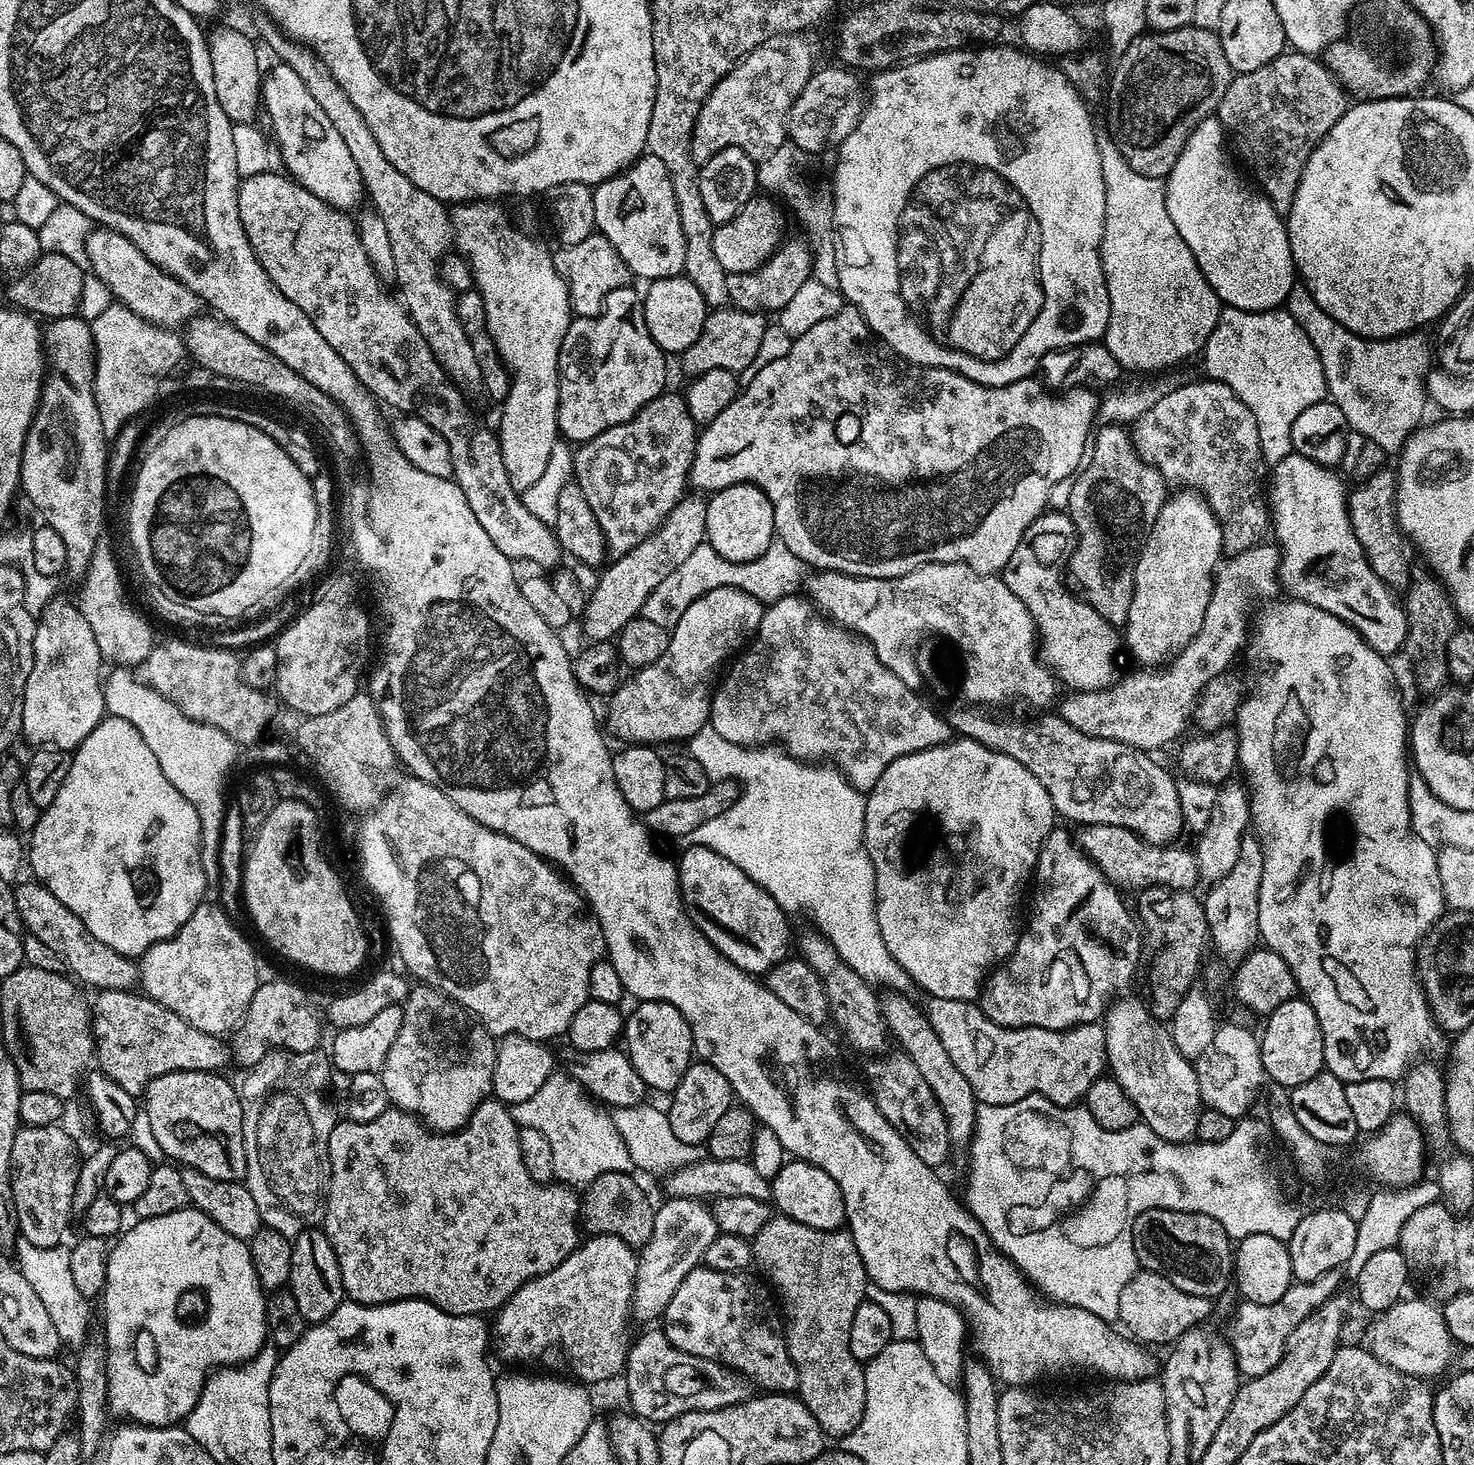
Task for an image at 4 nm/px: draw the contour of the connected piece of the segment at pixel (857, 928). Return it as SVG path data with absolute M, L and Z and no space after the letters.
M698 730L698 734L686 741L686 751L706 770L709 781L734 780L742 785L742 791L736 801L724 809L728 816L720 814L718 818L710 818L710 822L702 822L702 826L690 830L692 836L688 835L688 840L679 837L679 847L693 848L697 844L722 854L722 858L730 858L738 870L765 888L781 908L792 914L805 912L816 923L813 924L815 931L828 939L830 946L838 950L842 962L863 980L884 990L907 993L913 987L912 980L906 970L898 966L890 950L886 950L882 930L878 930L876 871L864 848L865 793L855 788L831 763L797 760L780 746L728 742L718 730Z

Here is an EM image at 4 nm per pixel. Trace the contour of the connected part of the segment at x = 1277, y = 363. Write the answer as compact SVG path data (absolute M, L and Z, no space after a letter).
M1227 306L1221 307L1220 317L1214 326L1214 330L1210 334L1210 338L1204 343L1202 349L1202 357L1204 356L1204 368L1206 371L1207 379L1217 380L1226 386L1230 386L1230 390L1234 390L1234 394L1238 394L1238 398L1242 402L1246 402L1246 406L1252 404L1250 408L1312 408L1319 405L1321 401L1328 396L1328 388L1326 382L1326 374L1323 373L1323 366L1317 350L1314 348L1310 338L1302 330L1302 326L1295 321L1295 318L1288 313L1287 310L1280 308L1271 308L1265 312L1251 312L1250 310L1238 310L1237 308L1229 308Z

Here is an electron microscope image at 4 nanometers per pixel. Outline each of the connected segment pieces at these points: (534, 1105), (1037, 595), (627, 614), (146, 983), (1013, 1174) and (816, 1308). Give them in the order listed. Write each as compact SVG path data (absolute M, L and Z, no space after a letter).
M553 1074L546 1078L537 1091L524 1102L511 1105L512 1117L520 1128L533 1128L541 1132L550 1142L550 1151L554 1154L554 1177L559 1183L569 1186L590 1185L599 1175L610 1171L633 1171L630 1151L615 1129L611 1115L585 1091L583 1085L568 1074Z
M1060 510L1045 511L1026 530L1026 534L1022 534L1022 542L1018 542L1018 550L1010 554L1010 562L1006 562L1002 579L1006 582L1006 586L1010 586L1012 593L1030 610L1032 621L1036 623L1039 655L1055 672L1057 681L1061 685L1069 684L1067 686L1069 689L1089 692L1106 688L1117 679L1116 651L1121 651L1122 636L1117 625L1108 622L1098 610L1094 610L1094 606L1090 606L1085 600L1073 594L1069 585L1062 579L1068 559L1072 557L1075 549L1076 527L1071 518Z
M685 495L674 510L664 517L656 531L602 570L605 571L601 574L596 589L589 593L582 611L584 632L589 641L611 641L617 637L625 624L643 611L646 598L655 587L682 566L700 544L705 543L707 505L707 499L703 495Z
M201 902L190 914L190 918L177 930L169 940L160 940L150 950L139 957L140 983L143 995L154 1002L174 1010L190 1026L211 1036L228 1034L244 1019L246 1010L254 998L258 987L256 980L256 952L252 944L232 925L232 920L221 909L221 905Z
M1027 1096L1018 1102L1009 1104L980 1104L976 1109L976 1129L972 1135L972 1143L966 1152L968 1155L966 1207L974 1219L986 1230L986 1234L992 1239L992 1245L1003 1256L1009 1256L1019 1266L1021 1272L1038 1285L1039 1291L1049 1301L1078 1306L1082 1310L1090 1310L1090 1314L1098 1314L1098 1318L1116 1322L1120 1318L1118 1302L1122 1299L1122 1290L1126 1290L1126 1282L1130 1282L1130 1278L1134 1278L1138 1271L1134 1242L1132 1241L1132 1224L1138 1218L1138 1214L1142 1214L1146 1210L1173 1208L1183 1212L1210 1214L1210 1218L1222 1222L1228 1239L1233 1242L1238 1242L1250 1234L1270 1234L1270 1238L1278 1238L1287 1242L1294 1234L1294 1226L1298 1226L1302 1215L1301 1209L1296 1209L1284 1197L1284 1192L1276 1185L1271 1170L1264 1165L1264 1156L1260 1153L1260 1143L1264 1140L1264 1132L1266 1133L1265 1121L1250 1119L1244 1118L1237 1122L1234 1130L1230 1130L1230 1138L1222 1138L1222 1142L1180 1143L1154 1134L1154 1130L1150 1130L1142 1122L1131 1124L1128 1128L1117 1132L1106 1130L1096 1121L1094 1114L1090 1114L1088 1107L1063 1108L1050 1102L1044 1096Z
M779 1214L773 1215L772 1220L766 1222L766 1226L762 1226L762 1230L758 1230L758 1234L753 1236L751 1241L752 1259L755 1267L757 1269L760 1267L764 1271L762 1273L763 1279L774 1289L775 1295L778 1297L779 1307L782 1309L782 1319L786 1325L784 1337L788 1343L790 1358L798 1370L798 1399L807 1406L810 1414L814 1414L814 1422L818 1422L818 1426L823 1430L825 1437L841 1438L847 1436L862 1422L863 1411L866 1410L865 1365L858 1358L854 1358L854 1354L850 1354L850 1322L854 1322L854 1310L858 1310L858 1306L866 1299L865 1292L870 1283L866 1270L862 1266L862 1258L858 1254L858 1246L854 1246L854 1238L851 1232L847 1230L841 1230L840 1228L814 1230L814 1226L802 1226L802 1222L794 1222L790 1218Z

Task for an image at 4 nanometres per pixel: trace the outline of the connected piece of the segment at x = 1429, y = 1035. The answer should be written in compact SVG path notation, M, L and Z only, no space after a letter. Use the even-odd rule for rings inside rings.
M1291 598L1277 599L1275 602L1268 602L1264 609L1260 612L1260 617L1257 618L1256 624L1254 620L1254 631L1249 635L1246 641L1246 654L1248 652L1248 664L1252 667L1252 684L1250 695L1241 702L1240 711L1237 713L1234 721L1234 729L1237 733L1237 754L1239 756L1239 767L1243 770L1243 779L1246 781L1248 790L1248 810L1250 813L1250 824L1254 829L1254 835L1260 841L1262 846L1262 886L1258 890L1258 930L1260 931L1260 940L1272 951L1277 952L1286 962L1286 966L1290 966L1290 970L1294 974L1299 991L1302 993L1303 999L1307 1000L1308 1005L1312 1007L1318 1014L1318 1022L1322 1026L1322 1034L1324 1035L1324 1067L1327 1071L1333 1072L1338 1079L1344 1081L1345 1084L1350 1082L1362 1082L1366 1078L1382 1078L1393 1082L1399 1081L1404 1073L1412 1067L1413 1063L1421 1059L1423 1052L1428 1052L1431 1048L1436 1048L1440 1044L1440 1036L1442 1037L1442 1029L1436 1020L1432 1017L1432 1007L1428 1004L1428 997L1424 995L1423 987L1418 979L1418 949L1425 939L1424 936L1436 924L1436 919L1443 912L1446 912L1444 903L1444 895L1442 894L1442 878L1438 878L1438 862L1436 861L1437 849L1431 848L1426 842L1422 842L1412 833L1411 814L1408 810L1408 775L1410 773L1410 716L1409 713L1404 713L1404 704L1400 701L1400 692L1396 689L1396 676L1392 673L1392 668L1388 665L1389 661L1380 652L1375 652L1367 642L1360 637L1360 632L1354 630L1346 622L1342 622L1342 618L1338 618L1334 614L1330 614L1326 610L1322 610L1318 606L1310 606L1301 600L1293 600ZM1300 804L1308 804L1304 808L1304 812L1300 812ZM1336 841L1340 848L1348 848L1348 852L1344 852L1339 856L1336 852L1331 852L1328 849L1328 843ZM1392 1012L1396 1012L1396 1018L1406 1018L1406 1028L1398 1028L1398 1056L1396 1052L1389 1055L1388 1048L1392 1048L1392 1044L1388 1044L1388 1036L1396 1036L1396 1028L1388 1028L1388 1016L1392 1016Z

